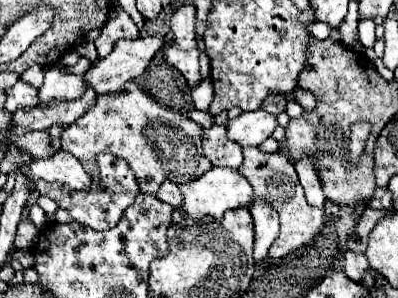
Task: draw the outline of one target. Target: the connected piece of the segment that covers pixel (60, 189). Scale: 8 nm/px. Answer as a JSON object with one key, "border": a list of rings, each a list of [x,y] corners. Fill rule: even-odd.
{"border":[[[101,153],[101,155],[97,155],[97,163],[99,163],[99,175],[97,175],[97,179],[91,179],[91,185],[87,191],[85,189],[75,191],[69,185],[49,183],[49,181],[35,181],[35,189],[41,195],[51,197],[61,209],[69,211],[75,221],[79,221],[95,231],[103,231],[103,229],[111,229],[117,225],[117,221],[121,219],[121,213],[135,201],[135,197],[141,193],[141,189],[139,189],[139,181],[137,181],[135,173],[127,161],[123,161],[111,153]]]}

